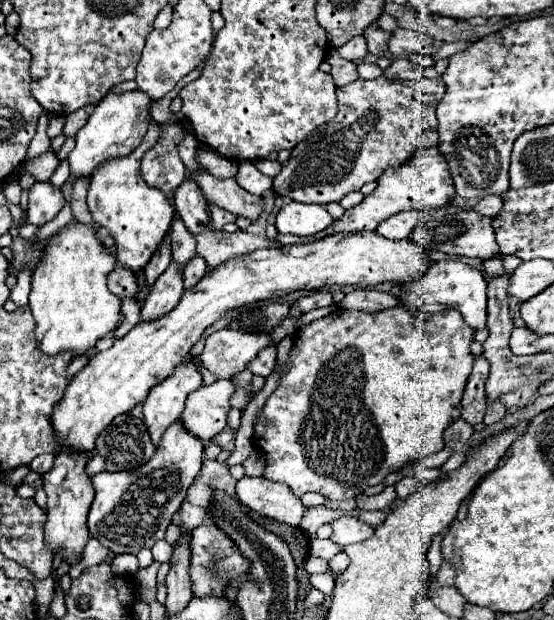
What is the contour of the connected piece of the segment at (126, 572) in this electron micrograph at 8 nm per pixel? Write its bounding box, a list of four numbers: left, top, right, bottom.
[112,554,138,576]

